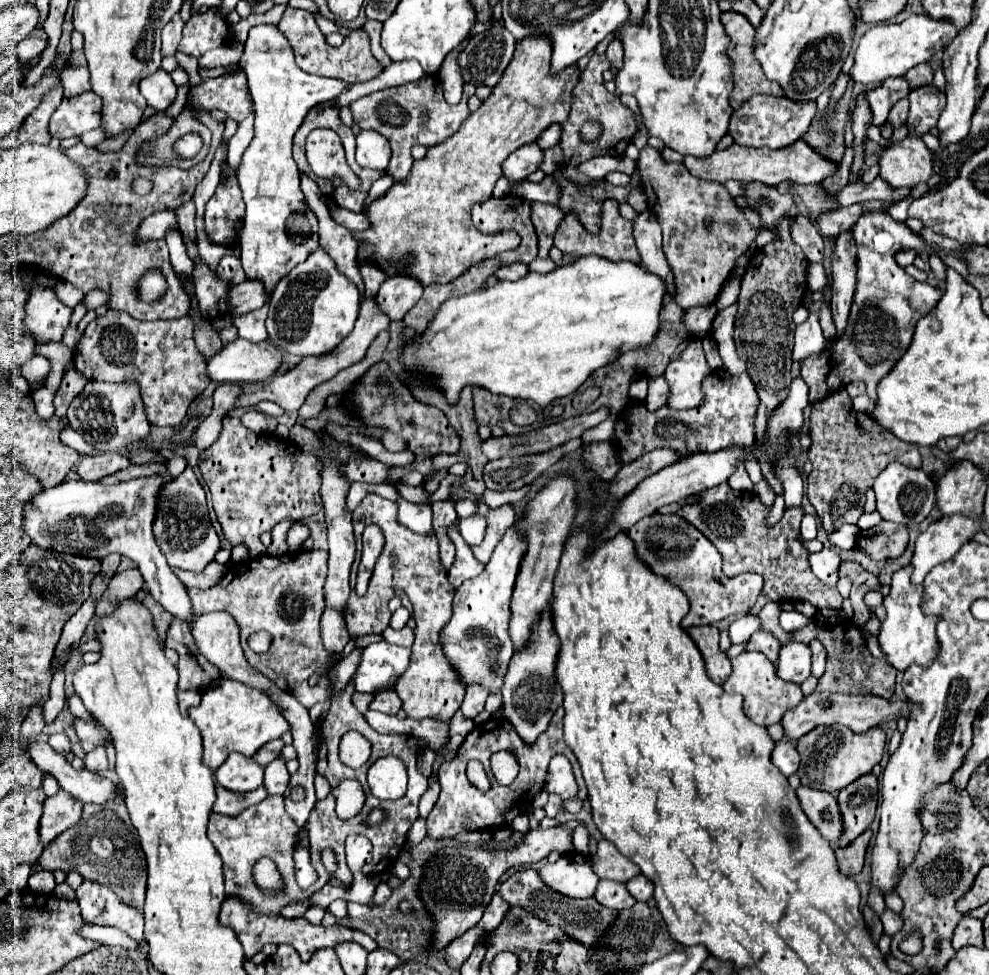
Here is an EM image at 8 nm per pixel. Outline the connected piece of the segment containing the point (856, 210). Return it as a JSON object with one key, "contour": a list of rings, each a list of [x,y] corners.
{"contour":[[[870,200],[870,202],[862,202],[862,204],[852,204],[852,206],[846,206],[846,208],[838,208],[838,210],[830,210],[830,212],[824,212],[816,218],[816,226],[818,230],[826,236],[826,238],[836,238],[838,234],[850,230],[858,216],[862,214],[862,210],[886,210],[888,204],[884,202],[878,202],[878,200]]]}

